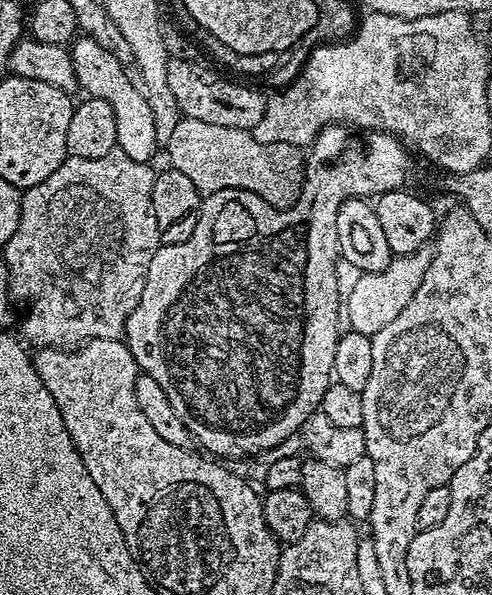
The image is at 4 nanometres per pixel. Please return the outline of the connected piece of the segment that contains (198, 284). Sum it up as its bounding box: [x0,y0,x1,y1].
[122,188,341,460]

